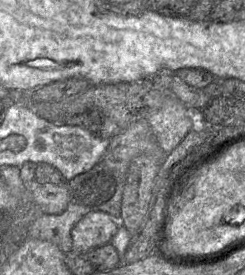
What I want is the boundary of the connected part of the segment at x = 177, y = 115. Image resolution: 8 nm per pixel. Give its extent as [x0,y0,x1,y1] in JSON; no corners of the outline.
[147,92,202,154]

